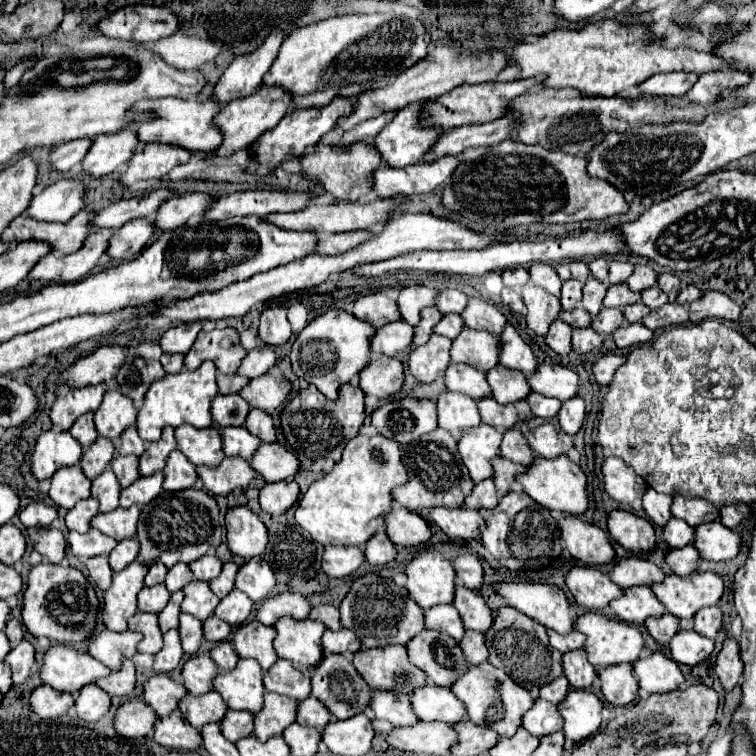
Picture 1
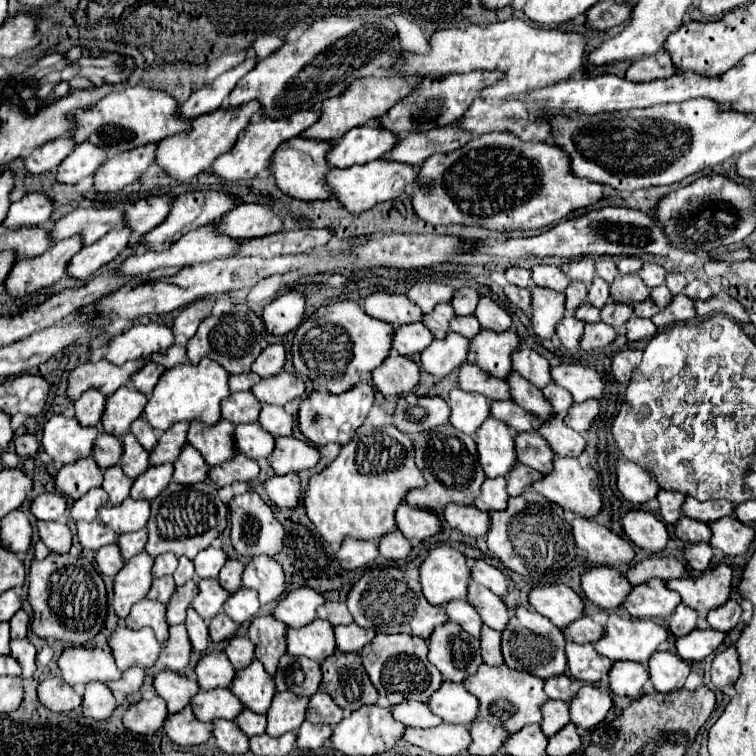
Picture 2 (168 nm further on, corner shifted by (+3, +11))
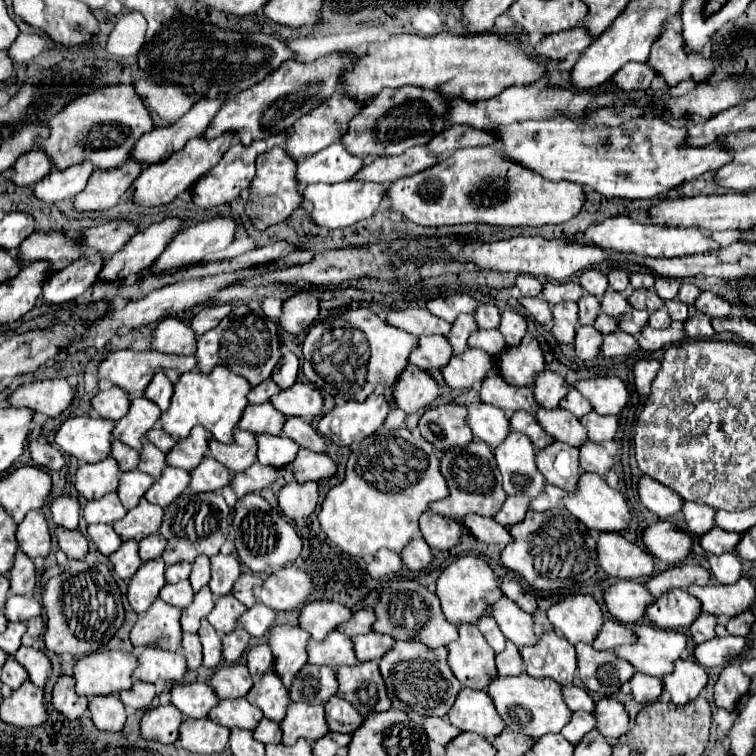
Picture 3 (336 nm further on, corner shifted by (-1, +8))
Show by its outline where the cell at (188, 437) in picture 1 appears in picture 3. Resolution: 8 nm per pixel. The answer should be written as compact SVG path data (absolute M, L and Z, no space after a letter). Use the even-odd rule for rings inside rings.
M237 429L235 443L231 443L231 445L225 445L225 443L219 443L213 439L213 443L209 443L209 455L213 459L217 459L219 463L223 463L229 471L241 473L257 461L255 435L251 431Z

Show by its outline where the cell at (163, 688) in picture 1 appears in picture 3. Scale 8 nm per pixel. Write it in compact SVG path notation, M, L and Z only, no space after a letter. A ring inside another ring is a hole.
M183 683L171 689L171 701L185 717L201 719L219 703L219 697L205 683Z

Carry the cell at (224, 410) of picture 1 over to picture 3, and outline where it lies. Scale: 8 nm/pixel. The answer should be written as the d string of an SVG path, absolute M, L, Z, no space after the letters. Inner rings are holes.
M263 403L263 405L249 405L245 409L245 415L241 417L239 429L245 431L253 431L255 435L283 435L283 423L285 423L285 415L281 411L277 411L271 403Z

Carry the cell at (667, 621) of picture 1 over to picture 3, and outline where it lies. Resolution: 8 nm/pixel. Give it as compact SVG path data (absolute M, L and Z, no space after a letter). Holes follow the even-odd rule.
M701 613L701 619L697 619L697 623L693 623L693 627L689 627L689 631L691 631L695 643L705 643L715 637L715 627L717 627L717 617L709 615L709 613L707 615Z

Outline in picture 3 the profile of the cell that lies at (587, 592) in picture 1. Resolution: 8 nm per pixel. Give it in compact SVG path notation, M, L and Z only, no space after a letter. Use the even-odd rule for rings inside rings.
M617 581L605 593L609 613L621 623L641 621L653 601L655 597L649 593L649 589L637 581Z

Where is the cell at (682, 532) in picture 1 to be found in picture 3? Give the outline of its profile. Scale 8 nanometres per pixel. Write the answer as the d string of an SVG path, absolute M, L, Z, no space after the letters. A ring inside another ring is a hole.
M713 527L713 531L709 531L701 537L701 547L709 555L721 555L721 553L727 553L727 551L729 553L735 551L739 541L741 541L739 533L731 533L731 531L725 531L721 527Z

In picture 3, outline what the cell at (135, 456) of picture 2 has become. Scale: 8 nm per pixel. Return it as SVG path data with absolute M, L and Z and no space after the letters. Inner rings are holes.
M145 441L143 443L143 449L139 451L141 453L141 463L139 463L139 471L145 471L149 475L153 475L153 479L159 479L161 477L161 471L165 469L165 453L159 451L153 443Z

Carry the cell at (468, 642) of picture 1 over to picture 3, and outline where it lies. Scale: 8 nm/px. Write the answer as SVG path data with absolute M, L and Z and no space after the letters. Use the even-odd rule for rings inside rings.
M507 643L505 651L499 653L495 657L497 661L497 671L501 677L505 675L521 675L525 671L525 665L521 669L521 653L519 653L519 647L513 645L513 643Z

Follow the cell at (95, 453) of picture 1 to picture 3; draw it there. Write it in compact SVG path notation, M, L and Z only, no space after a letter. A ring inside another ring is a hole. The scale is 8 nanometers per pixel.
M113 441L111 455L117 459L121 471L133 471L139 465L139 453L121 441Z

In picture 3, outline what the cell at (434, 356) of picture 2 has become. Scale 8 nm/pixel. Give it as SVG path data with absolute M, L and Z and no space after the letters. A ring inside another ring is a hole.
M469 347L465 355L455 355L441 373L451 389L471 389L473 383L481 383L495 367L497 361L493 355Z

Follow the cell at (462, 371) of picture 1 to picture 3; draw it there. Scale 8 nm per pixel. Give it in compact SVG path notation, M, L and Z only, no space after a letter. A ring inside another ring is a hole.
M489 375L485 381L483 381L483 387L479 391L481 395L481 401L483 403L489 403L489 405L495 405L499 409L503 409L505 413L515 413L519 409L523 411L529 411L531 415L537 413L539 405L533 397L533 389L531 387L513 387L513 385L507 385L501 375Z

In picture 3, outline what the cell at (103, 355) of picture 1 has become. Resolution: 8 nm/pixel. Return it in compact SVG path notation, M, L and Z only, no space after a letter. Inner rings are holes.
M165 317L153 335L153 347L161 353L175 353L175 355L193 355L197 351L197 335L193 329L179 321L177 317Z

